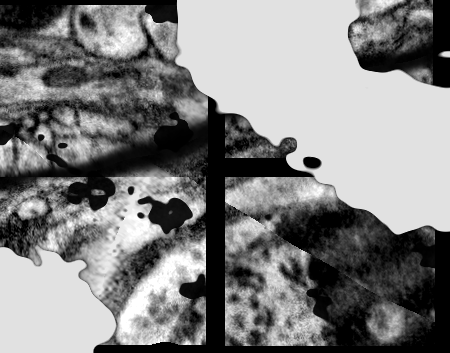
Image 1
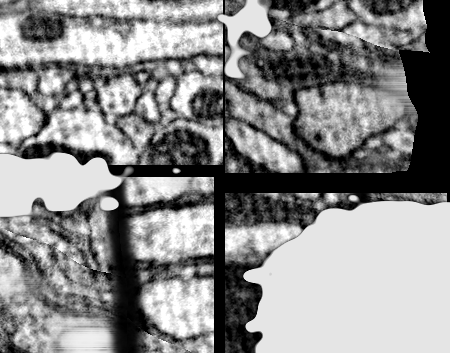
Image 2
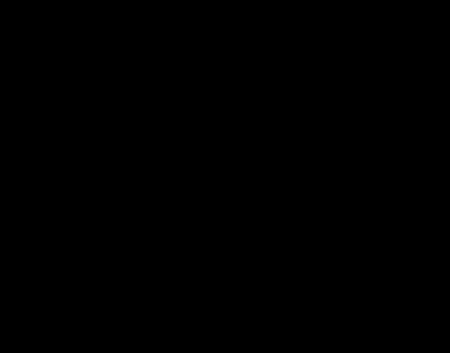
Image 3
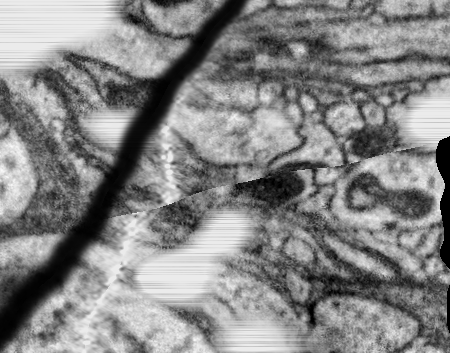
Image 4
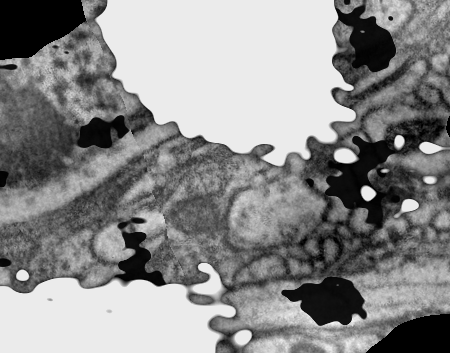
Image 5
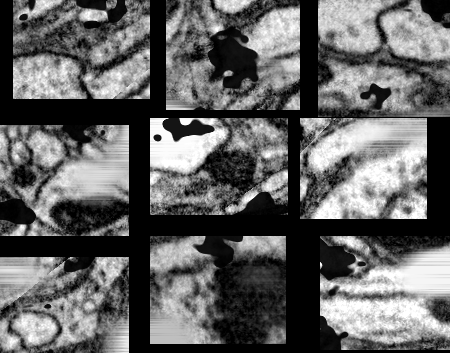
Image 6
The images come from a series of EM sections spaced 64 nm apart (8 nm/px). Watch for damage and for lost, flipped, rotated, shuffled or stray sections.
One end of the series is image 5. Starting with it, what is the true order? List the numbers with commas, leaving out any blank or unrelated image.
5, 4, 1, 6, 2

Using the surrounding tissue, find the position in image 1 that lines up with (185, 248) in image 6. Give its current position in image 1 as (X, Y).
(247, 192)

